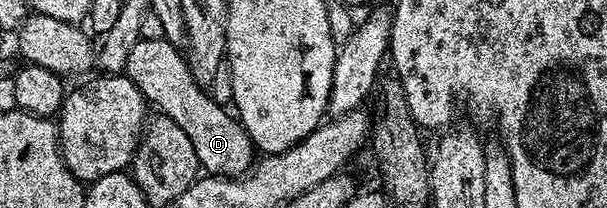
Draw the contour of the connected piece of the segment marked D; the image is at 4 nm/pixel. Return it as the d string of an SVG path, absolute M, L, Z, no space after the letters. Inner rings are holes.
M139 38L136 44L132 44L132 52L128 52L128 60L124 71L126 77L131 78L136 88L142 93L143 98L151 107L154 106L159 115L171 118L180 129L192 140L192 148L196 148L196 160L199 167L207 175L216 178L239 178L246 173L256 161L256 147L248 136L248 132L242 127L241 122L225 105L216 103L198 81L192 76L190 65L186 62L186 55L175 43L167 38L160 40Z

